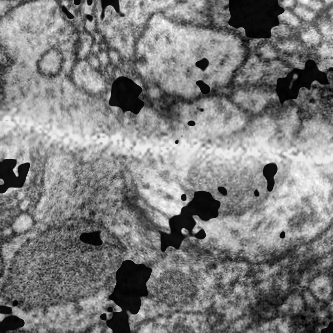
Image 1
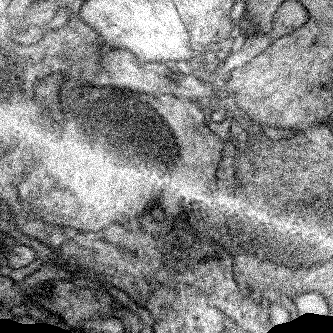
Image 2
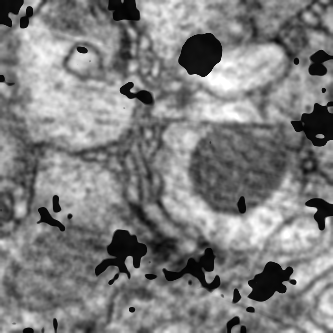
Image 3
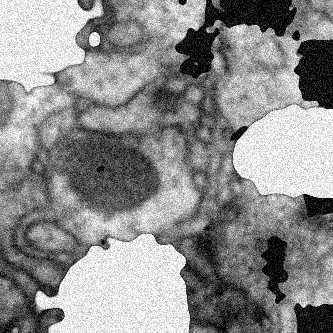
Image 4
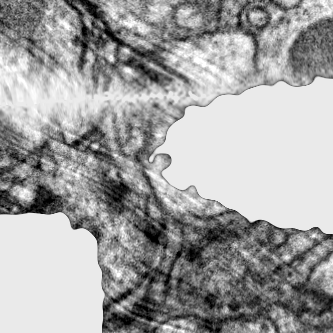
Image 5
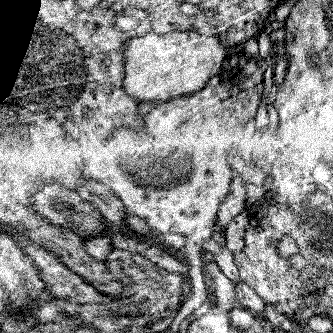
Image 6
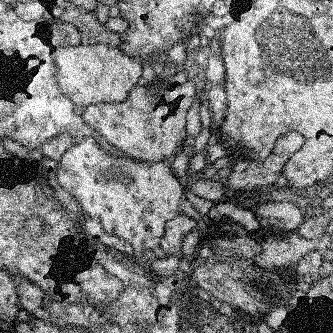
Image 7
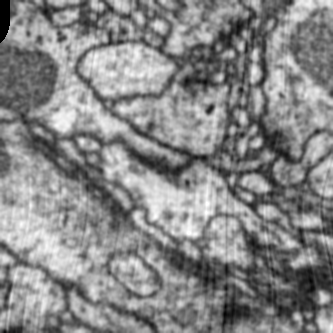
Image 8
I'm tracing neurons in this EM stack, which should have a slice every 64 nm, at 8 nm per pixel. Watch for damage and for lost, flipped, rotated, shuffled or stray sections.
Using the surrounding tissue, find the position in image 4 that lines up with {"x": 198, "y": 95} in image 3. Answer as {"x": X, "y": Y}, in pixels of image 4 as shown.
{"x": 142, "y": 100}

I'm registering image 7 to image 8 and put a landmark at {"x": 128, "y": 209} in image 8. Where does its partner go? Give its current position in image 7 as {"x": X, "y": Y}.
{"x": 87, "y": 216}

